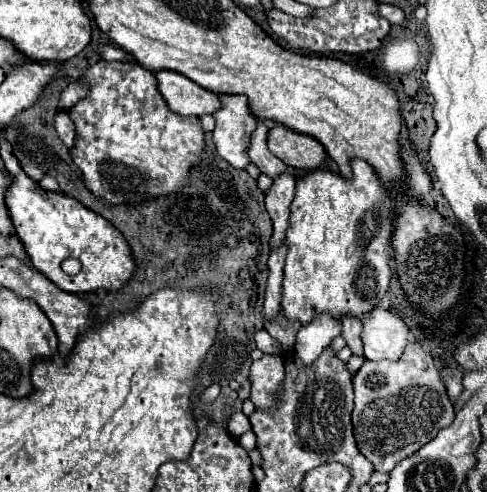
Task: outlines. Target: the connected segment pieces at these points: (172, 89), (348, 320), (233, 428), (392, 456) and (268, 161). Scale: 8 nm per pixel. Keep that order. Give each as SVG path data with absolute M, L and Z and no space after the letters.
M158 71L158 89L162 91L168 107L180 115L212 115L222 105L218 95L202 89L194 81L176 71Z
M344 315L342 317L342 337L346 339L348 347L356 355L362 355L360 333L362 333L362 321L360 319L354 319L354 315Z
M232 413L228 417L228 431L234 435L234 437L240 437L244 431L250 429L250 421L244 413Z
M420 341L408 343L398 361L368 361L366 359L364 365L358 369L358 373L354 375L354 397L356 397L354 399L356 405L352 411L352 423L354 423L354 437L358 441L358 449L366 459L372 461L374 469L382 473L392 471L398 461L416 453L420 447L430 443L438 435L440 429L448 427L454 421L454 405L448 399L437 363L424 350Z
M258 121L258 127L256 131L252 133L252 147L250 147L250 159L252 163L262 171L266 173L270 179L274 179L274 175L282 175L282 171L286 171L288 167L268 151L268 145L266 145L266 133L268 133L268 127Z

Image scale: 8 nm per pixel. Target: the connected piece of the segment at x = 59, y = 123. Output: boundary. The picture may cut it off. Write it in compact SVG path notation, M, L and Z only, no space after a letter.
M60 111L56 115L56 131L58 131L58 137L72 149L74 147L74 121L70 119L66 111Z

